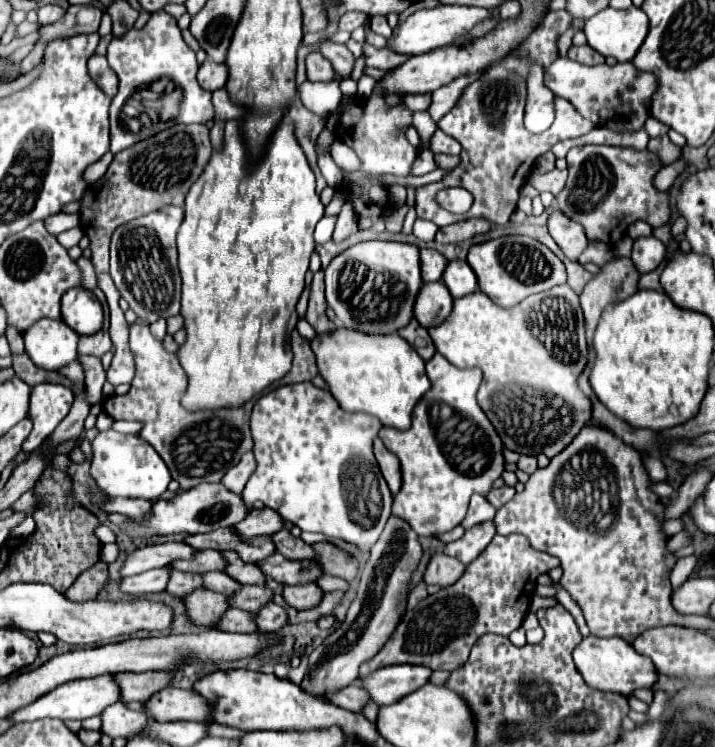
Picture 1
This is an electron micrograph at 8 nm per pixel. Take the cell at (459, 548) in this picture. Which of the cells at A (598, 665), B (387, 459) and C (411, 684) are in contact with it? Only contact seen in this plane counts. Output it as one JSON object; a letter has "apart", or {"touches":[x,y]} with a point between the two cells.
{"A":"apart","B":"apart","C":"apart"}

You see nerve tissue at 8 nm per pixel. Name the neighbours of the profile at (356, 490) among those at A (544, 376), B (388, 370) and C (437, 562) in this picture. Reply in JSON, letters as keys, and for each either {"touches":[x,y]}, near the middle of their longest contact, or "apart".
{"A":"apart","B":{"touches":[355,411]},"C":"apart"}

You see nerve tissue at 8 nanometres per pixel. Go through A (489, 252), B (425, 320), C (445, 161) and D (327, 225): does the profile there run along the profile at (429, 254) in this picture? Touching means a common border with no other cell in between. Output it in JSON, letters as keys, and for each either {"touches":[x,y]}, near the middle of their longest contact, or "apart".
{"A":"apart","B":{"touches":[432,282]},"C":"apart","D":"apart"}

